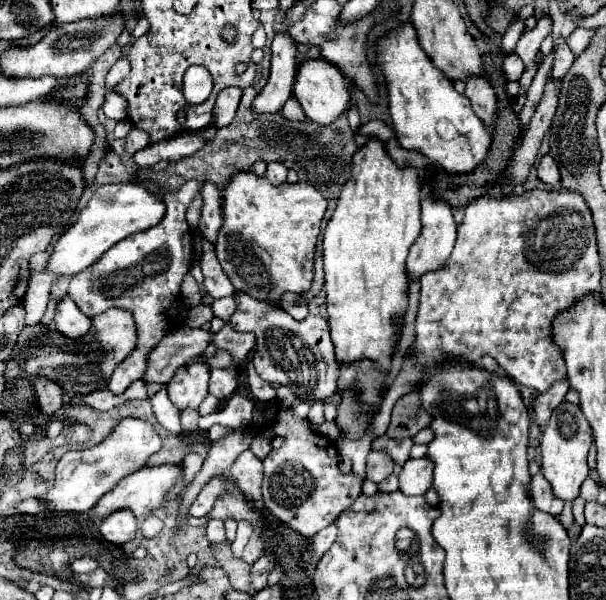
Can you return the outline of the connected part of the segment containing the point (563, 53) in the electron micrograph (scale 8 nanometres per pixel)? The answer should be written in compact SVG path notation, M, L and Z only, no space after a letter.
M560 39L556 45L554 45L554 67L552 67L552 77L554 79L562 79L566 73L568 73L568 67L574 63L574 53L568 49L566 41Z

